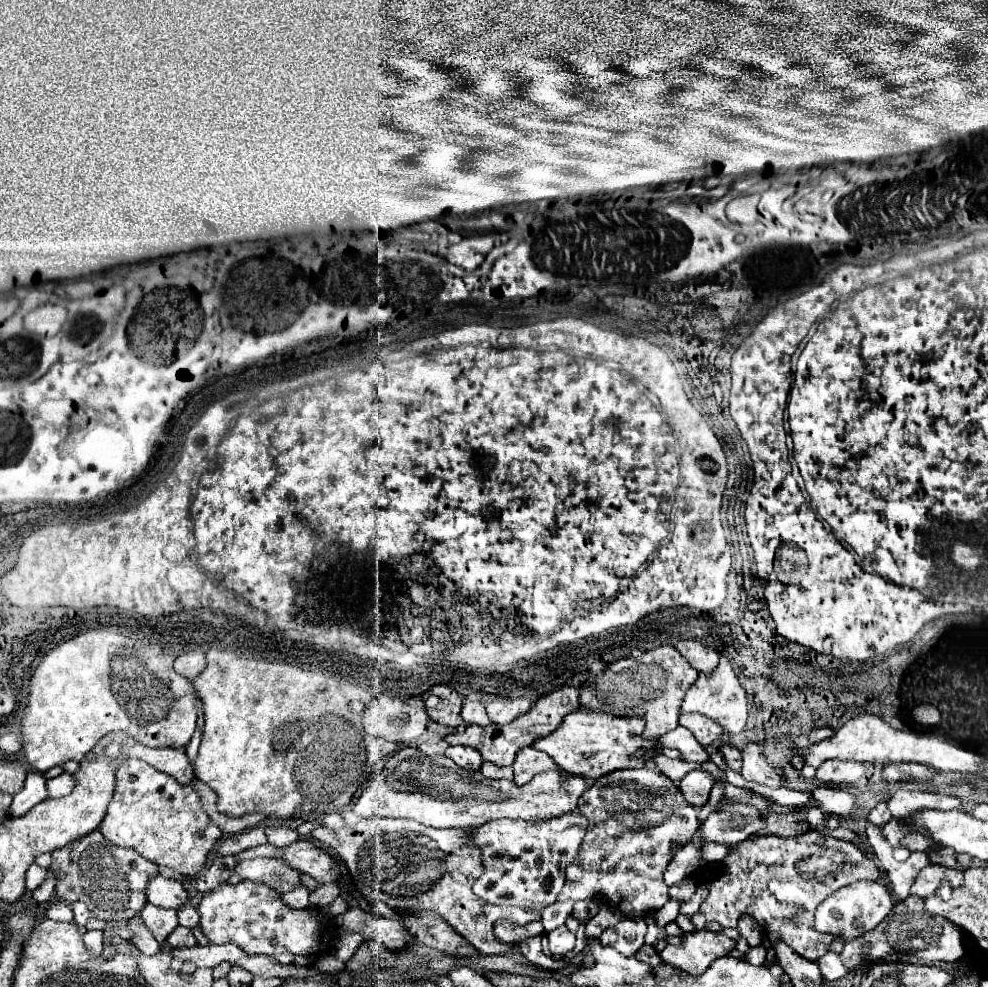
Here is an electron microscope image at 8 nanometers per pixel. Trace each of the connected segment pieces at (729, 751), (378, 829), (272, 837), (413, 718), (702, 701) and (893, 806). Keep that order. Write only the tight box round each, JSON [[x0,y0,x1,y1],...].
[[719,743,741,771],[335,819,503,957],[265,825,299,847],[361,695,429,745],[681,657,747,735],[887,789,961,819]]

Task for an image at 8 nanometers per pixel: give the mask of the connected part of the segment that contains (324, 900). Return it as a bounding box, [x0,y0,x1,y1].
[309,885,339,909]

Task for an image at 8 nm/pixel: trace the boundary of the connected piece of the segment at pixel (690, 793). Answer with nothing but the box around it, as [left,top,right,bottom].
[679,769,715,807]

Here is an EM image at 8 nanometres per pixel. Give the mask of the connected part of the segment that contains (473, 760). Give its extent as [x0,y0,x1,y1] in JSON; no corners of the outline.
[445,745,483,773]

